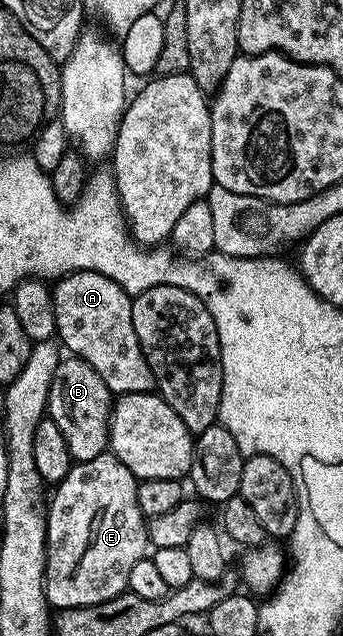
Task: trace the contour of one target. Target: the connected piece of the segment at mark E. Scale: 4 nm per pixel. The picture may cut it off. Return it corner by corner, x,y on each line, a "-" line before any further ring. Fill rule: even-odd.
104,452
101,456
93,456
93,460
75,462
70,472
65,476
65,480
61,480
54,487
55,495
52,498
50,495
49,505
45,510
47,515
47,567
43,573
43,583
47,593
48,606
60,611
77,608
78,606
88,606
89,604
101,604
105,600
113,600
113,596
117,596
127,590
129,572
133,572
133,564
137,564
137,560
146,558
149,554
148,519
144,518
141,512
141,504
137,502
139,483
140,479
135,478
133,472
129,472
129,468
125,468
125,464
121,464
121,460
117,460
115,454

